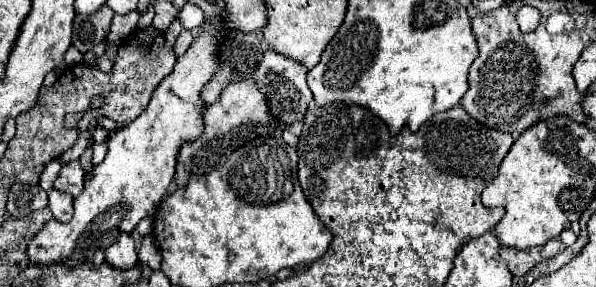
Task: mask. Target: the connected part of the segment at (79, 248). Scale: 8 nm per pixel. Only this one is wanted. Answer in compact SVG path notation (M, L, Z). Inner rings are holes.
M201 28L193 44L189 46L189 50L183 56L179 56L173 72L157 84L151 96L151 102L141 112L141 116L135 118L131 124L127 124L123 130L115 130L111 134L109 150L103 162L93 168L93 174L85 182L83 192L73 202L75 212L73 212L71 222L63 224L57 220L49 220L45 228L29 242L27 254L29 254L31 264L45 266L53 262L65 262L67 258L71 260L69 262L71 266L77 266L85 260L89 262L93 260L93 254L97 248L111 246L121 232L133 232L139 220L143 220L145 216L151 216L157 210L161 198L167 194L171 180L175 176L175 164L177 164L177 154L181 146L195 142L195 138L205 128L203 112L207 104L203 104L201 100L201 90L207 84L207 80L211 80L211 76L215 74L215 68L219 68L219 52L215 52L215 48L219 48L219 40L223 40L223 28Z

